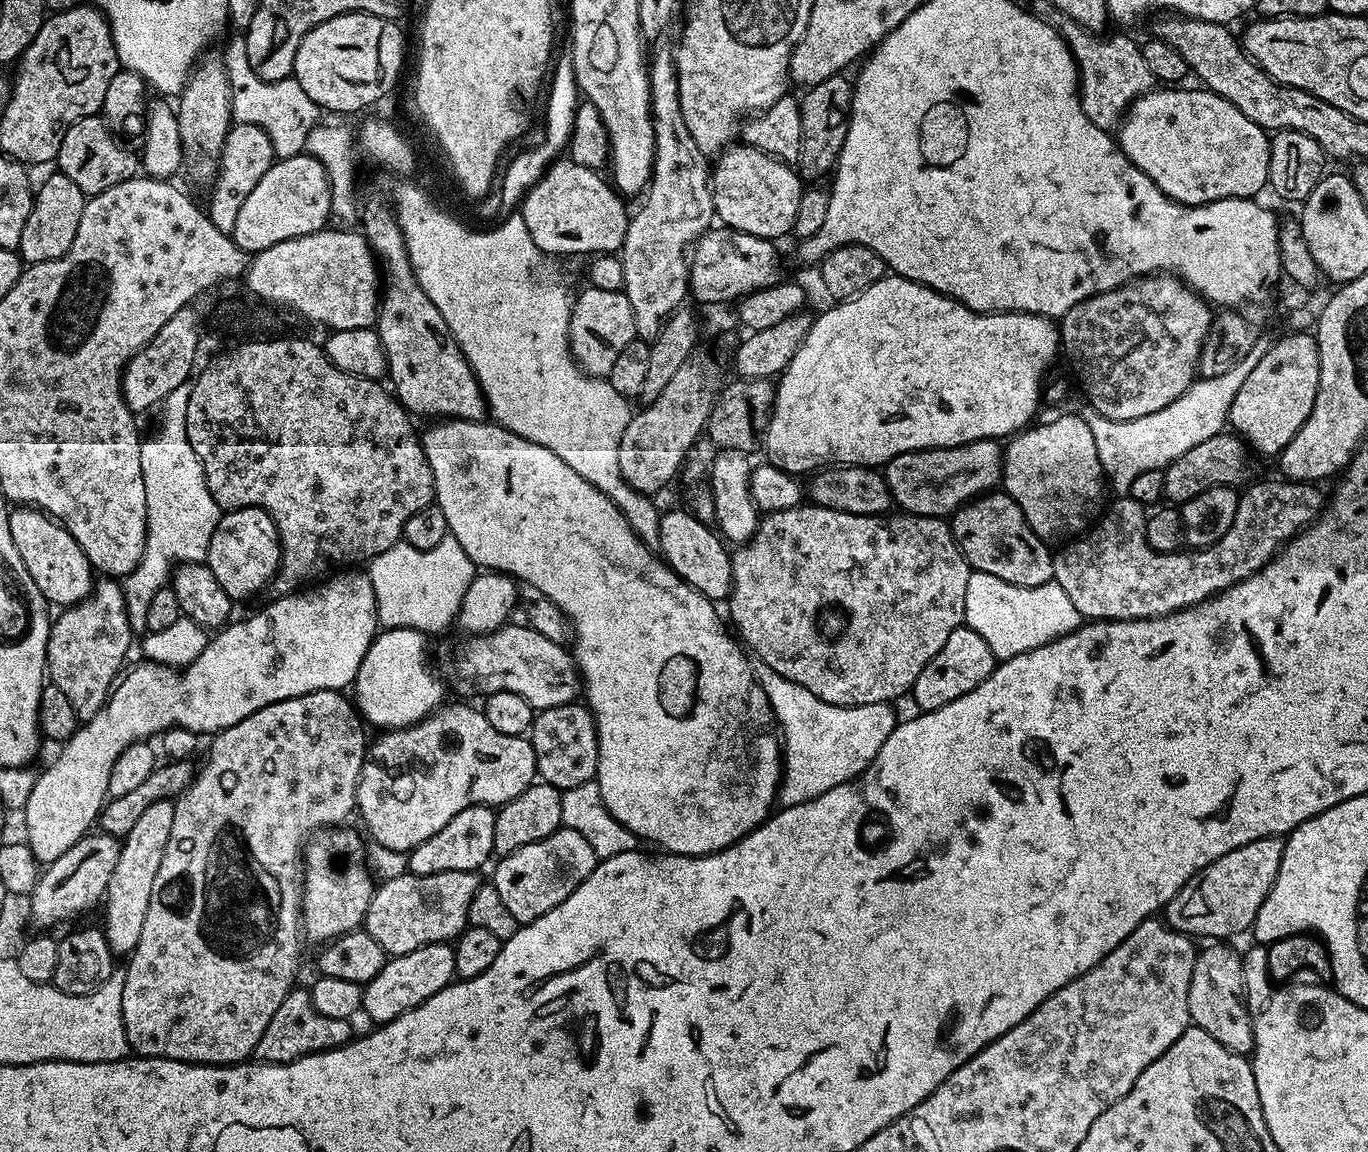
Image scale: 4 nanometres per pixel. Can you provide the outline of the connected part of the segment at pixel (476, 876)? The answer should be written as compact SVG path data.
M446 870L446 874L426 874L425 876L392 876L384 885L377 887L372 894L370 910L366 910L362 928L382 946L389 957L410 954L410 950L418 950L427 944L442 944L455 941L456 937L469 927L468 911L474 894L482 883L479 871L467 872L466 870Z

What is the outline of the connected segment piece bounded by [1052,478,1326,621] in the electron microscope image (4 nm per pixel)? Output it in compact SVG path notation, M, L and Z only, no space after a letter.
M1279 479L1260 480L1257 484L1252 482L1240 492L1238 514L1234 514L1230 530L1226 530L1226 534L1222 534L1222 538L1218 538L1214 546L1175 552L1159 552L1150 546L1146 538L1148 516L1145 505L1139 504L1127 494L1121 495L1109 506L1108 513L1106 508L1087 531L1057 547L1060 549L1055 549L1052 557L1052 580L1062 586L1062 590L1066 590L1066 595L1070 597L1070 602L1074 602L1078 614L1089 621L1144 620L1147 616L1164 616L1168 612L1201 604L1265 568L1287 541L1303 532L1324 511L1326 496L1316 489L1319 487L1315 483Z

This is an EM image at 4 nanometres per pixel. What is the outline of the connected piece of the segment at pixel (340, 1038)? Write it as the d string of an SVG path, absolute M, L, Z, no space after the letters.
M293 987L291 992L282 998L282 1006L274 1010L274 1018L270 1018L262 1038L258 1038L254 1056L261 1064L285 1064L294 1062L303 1056L315 1052L325 1052L331 1048L341 1048L354 1039L352 1020L346 1018L326 1018L326 1014L318 1014L314 1010L311 991L307 987Z

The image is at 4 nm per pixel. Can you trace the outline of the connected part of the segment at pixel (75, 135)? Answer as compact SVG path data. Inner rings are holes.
M100 114L75 120L64 131L54 164L63 176L70 178L70 182L84 192L85 197L102 194L102 190L110 190L110 186L118 186L118 182L126 182L137 175L137 153L135 156L111 131L115 132Z

